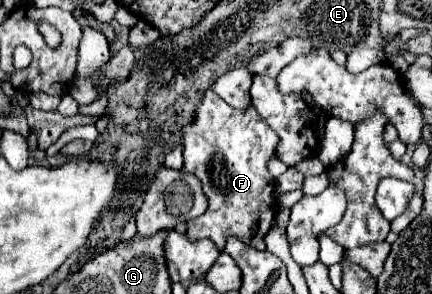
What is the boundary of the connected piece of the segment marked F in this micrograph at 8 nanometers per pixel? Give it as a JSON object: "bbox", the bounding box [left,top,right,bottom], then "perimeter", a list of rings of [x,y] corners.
{"bbox":[182,90,278,250],"perimeter":[[[210,90],[202,96],[202,104],[194,112],[194,120],[182,130],[182,136],[184,170],[202,180],[204,194],[208,196],[208,210],[188,222],[186,236],[190,240],[210,238],[224,250],[226,236],[232,234],[258,250],[266,250],[264,236],[278,210],[274,176],[266,168],[278,144],[274,130],[258,116],[252,104],[246,110],[238,110]]]}

